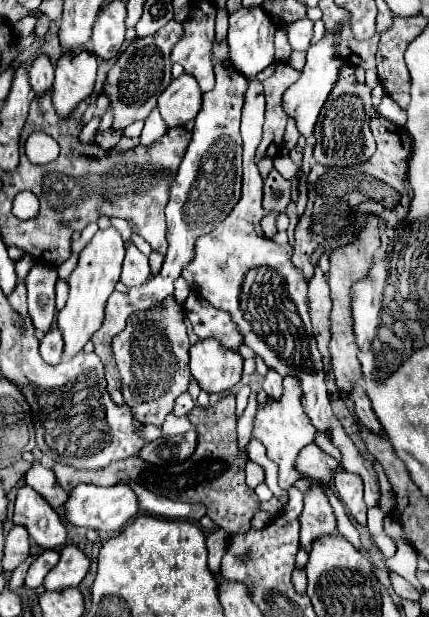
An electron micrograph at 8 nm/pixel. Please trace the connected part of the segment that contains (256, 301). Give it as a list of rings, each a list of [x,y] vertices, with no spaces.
[[[252,78],[246,92],[246,104],[242,110],[242,140],[244,140],[244,182],[242,198],[236,204],[234,212],[210,234],[198,238],[196,256],[190,266],[184,268],[182,276],[202,298],[206,298],[216,308],[226,308],[234,314],[234,324],[244,334],[246,346],[252,348],[272,370],[282,378],[294,376],[302,388],[302,406],[316,430],[326,432],[334,446],[342,452],[342,468],[354,472],[364,480],[364,500],[368,508],[380,504],[380,484],[378,474],[370,460],[354,446],[342,424],[332,412],[330,396],[326,392],[326,374],[322,366],[322,356],[316,346],[312,332],[310,312],[308,312],[308,284],[302,280],[290,258],[294,254],[292,246],[274,246],[270,238],[264,236],[260,220],[264,218],[262,210],[262,178],[254,162],[256,146],[262,140],[264,124],[264,90],[258,80]]]

